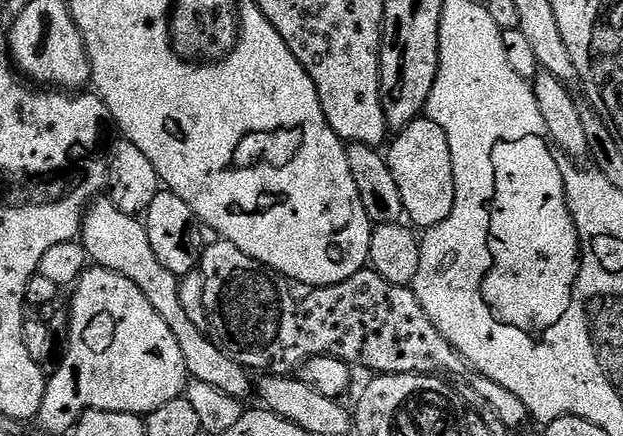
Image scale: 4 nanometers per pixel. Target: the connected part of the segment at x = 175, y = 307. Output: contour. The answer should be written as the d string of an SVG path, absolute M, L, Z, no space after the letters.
M101 196L88 207L88 213L84 215L82 234L85 239L88 237L92 241L83 243L83 248L88 253L89 259L95 265L101 266L103 270L118 272L118 276L126 276L126 280L130 280L130 284L134 284L138 288L138 292L142 292L142 296L146 296L146 300L150 300L154 312L158 312L158 316L162 316L162 320L166 320L170 332L174 332L174 340L178 340L178 348L182 348L182 360L186 360L189 379L202 384L211 384L212 387L218 388L218 392L226 392L226 396L234 396L241 400L247 399L246 396L251 390L253 393L253 375L245 367L240 366L234 360L230 360L226 356L226 352L219 350L213 344L211 337L201 327L196 326L190 320L190 316L186 316L186 312L182 309L182 299L178 296L180 278L174 272L170 272L170 268L158 264L158 256L154 256L154 248L150 248L148 229L144 227L143 221L139 217L126 216L126 212L114 208L111 198Z

